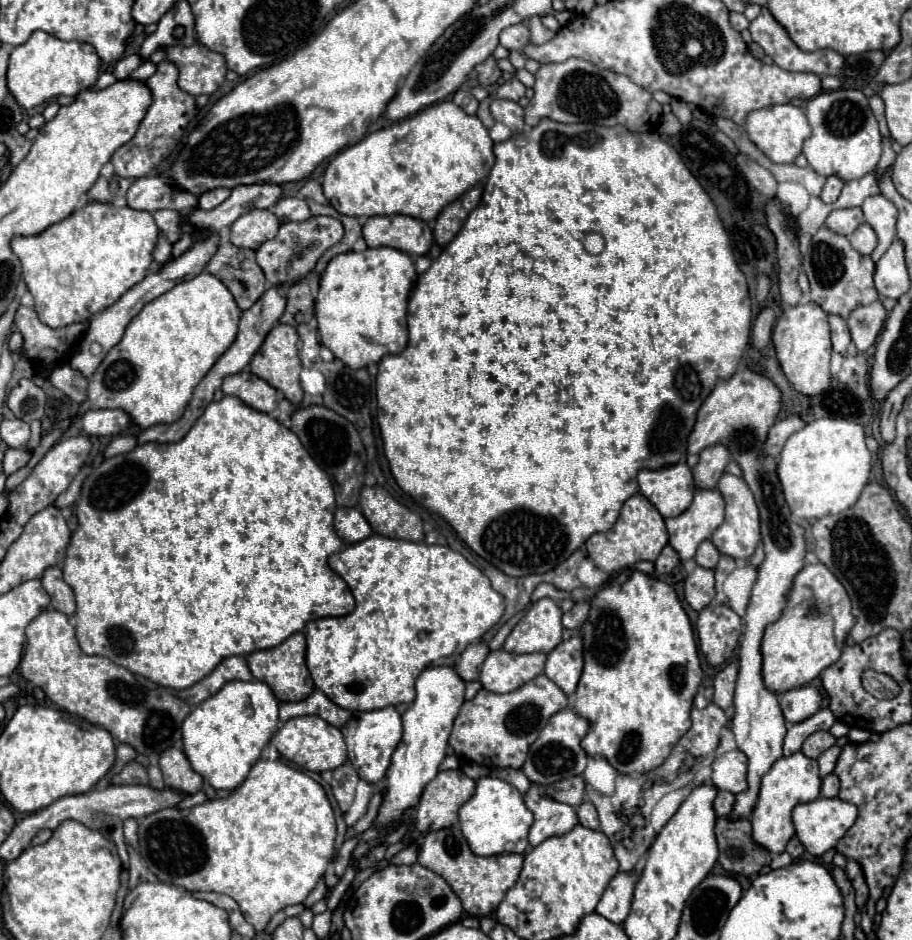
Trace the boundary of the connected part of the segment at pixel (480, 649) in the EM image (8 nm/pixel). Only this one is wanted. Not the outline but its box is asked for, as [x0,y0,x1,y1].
[455,641,489,681]

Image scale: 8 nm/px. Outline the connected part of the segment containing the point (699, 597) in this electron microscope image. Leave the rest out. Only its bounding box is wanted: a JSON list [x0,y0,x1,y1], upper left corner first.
[685,565,715,611]

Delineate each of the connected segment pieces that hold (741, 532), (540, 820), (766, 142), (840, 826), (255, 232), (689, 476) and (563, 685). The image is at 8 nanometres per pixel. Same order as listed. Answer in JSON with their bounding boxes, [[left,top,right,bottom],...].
[[713,473,761,559],[523,785,579,847],[745,102,811,163],[793,797,857,857],[231,209,279,249],[637,463,693,517],[545,637,583,695]]

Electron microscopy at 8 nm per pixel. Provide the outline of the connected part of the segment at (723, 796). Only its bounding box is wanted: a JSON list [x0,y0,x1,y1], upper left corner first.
[713,789,735,817]

